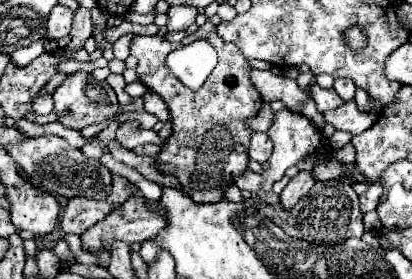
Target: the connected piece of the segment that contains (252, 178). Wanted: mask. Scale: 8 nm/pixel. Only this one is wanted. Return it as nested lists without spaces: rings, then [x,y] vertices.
[[[288,108],[278,110],[274,115],[274,122],[268,130],[272,142],[274,142],[274,152],[270,156],[270,168],[262,170],[262,172],[252,172],[252,170],[244,170],[244,174],[236,176],[236,186],[240,190],[250,190],[250,192],[258,192],[258,190],[272,190],[272,184],[278,182],[284,172],[294,166],[298,160],[306,158],[308,154],[314,154],[322,148],[322,134],[316,126],[312,126],[312,122],[298,112],[292,112]]]

